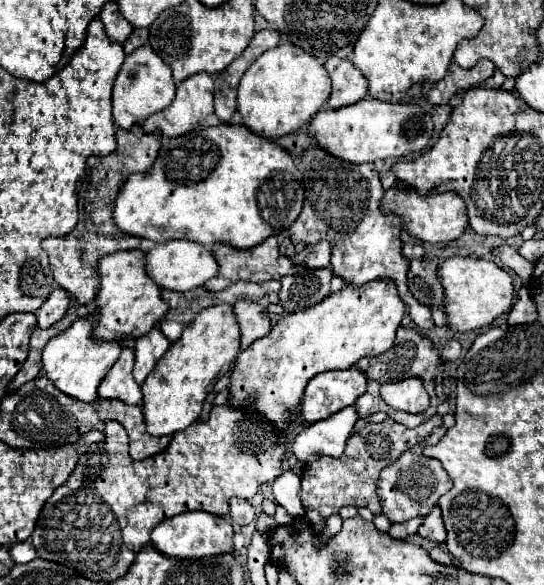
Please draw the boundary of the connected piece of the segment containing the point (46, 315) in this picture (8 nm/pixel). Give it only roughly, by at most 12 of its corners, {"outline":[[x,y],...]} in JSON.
{"outline":[[56,285],[36,311],[40,329],[52,327],[70,307],[70,295]]}

